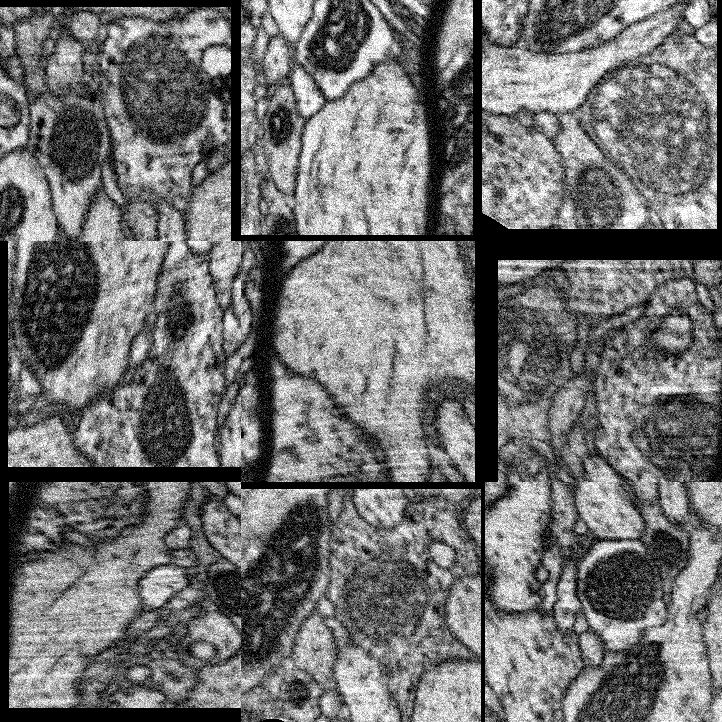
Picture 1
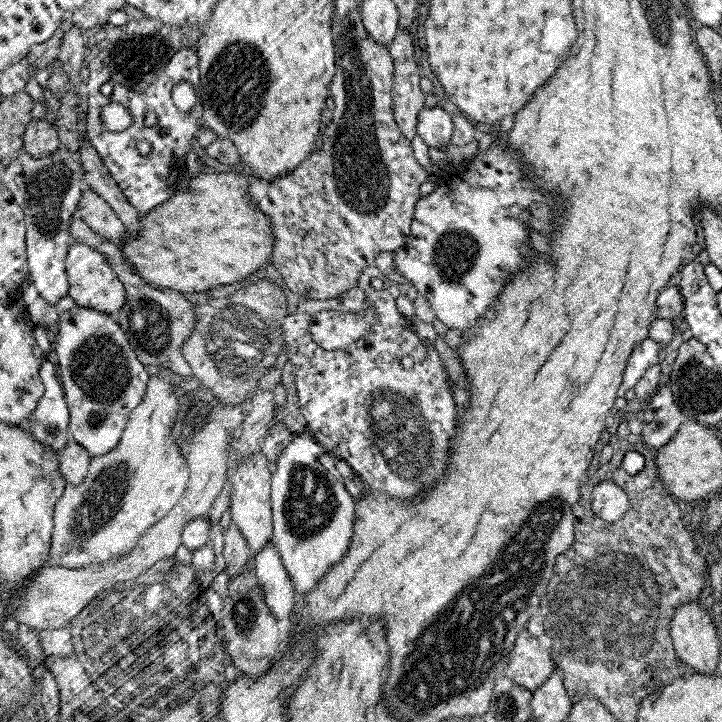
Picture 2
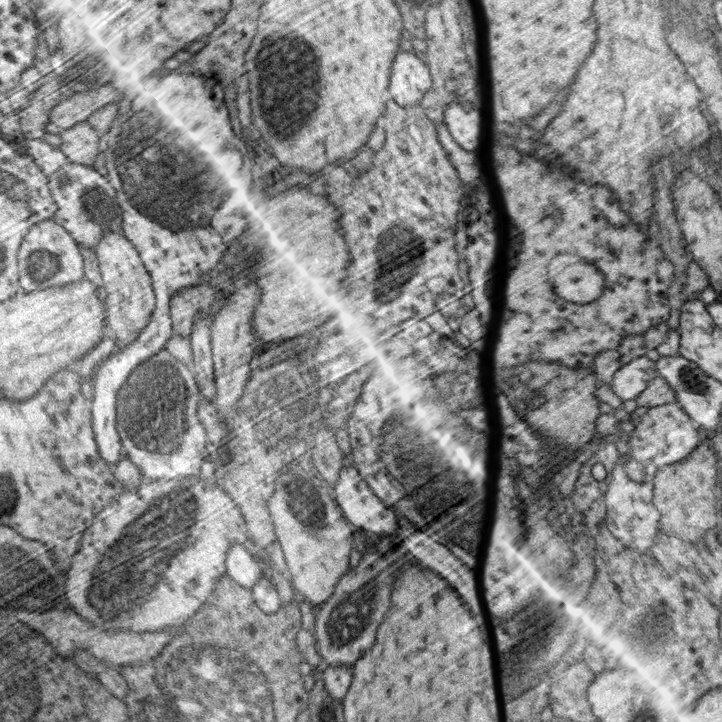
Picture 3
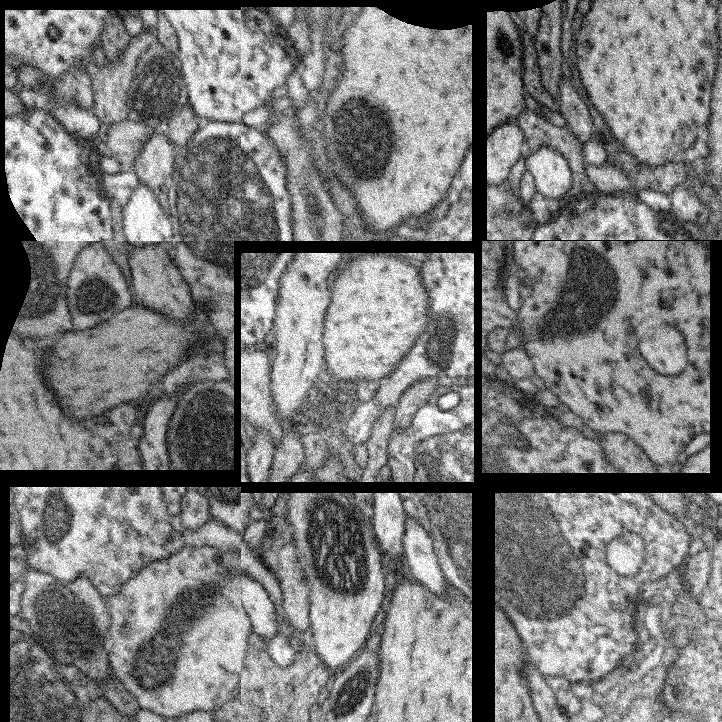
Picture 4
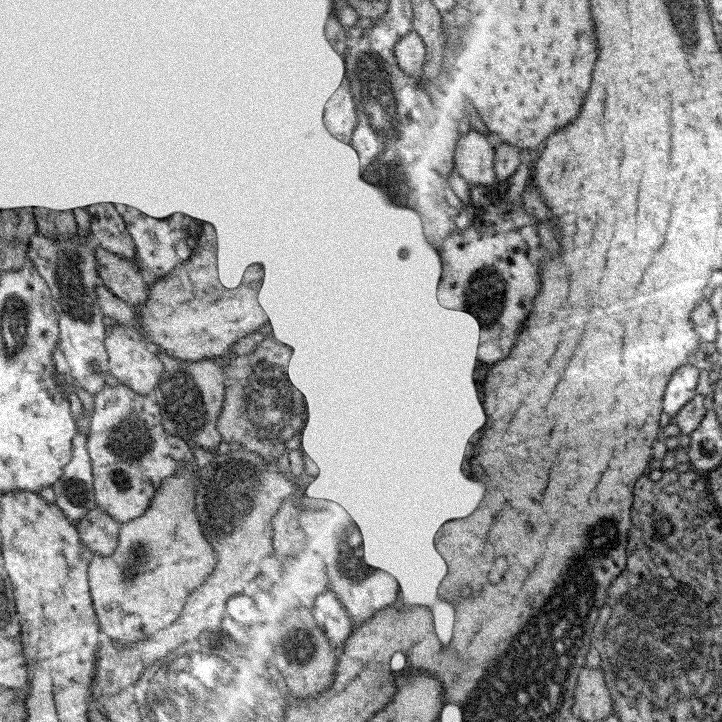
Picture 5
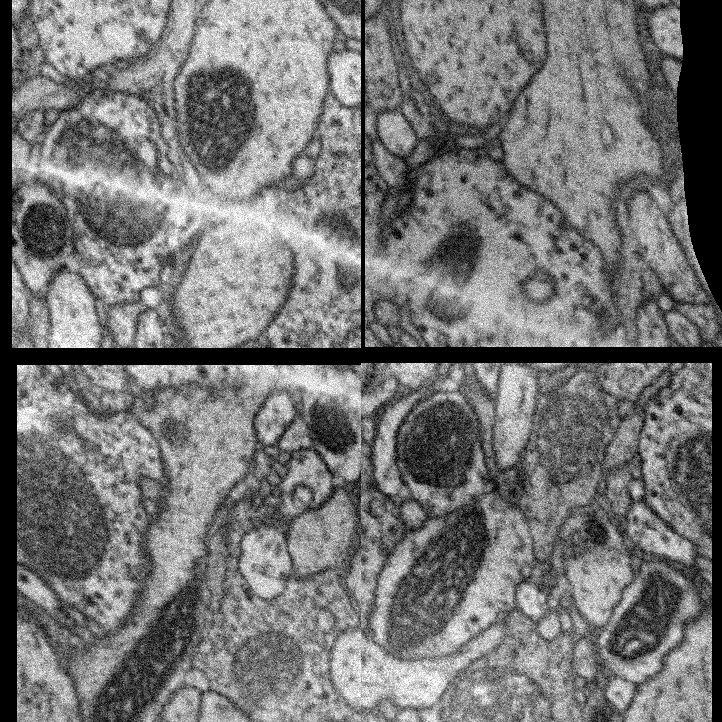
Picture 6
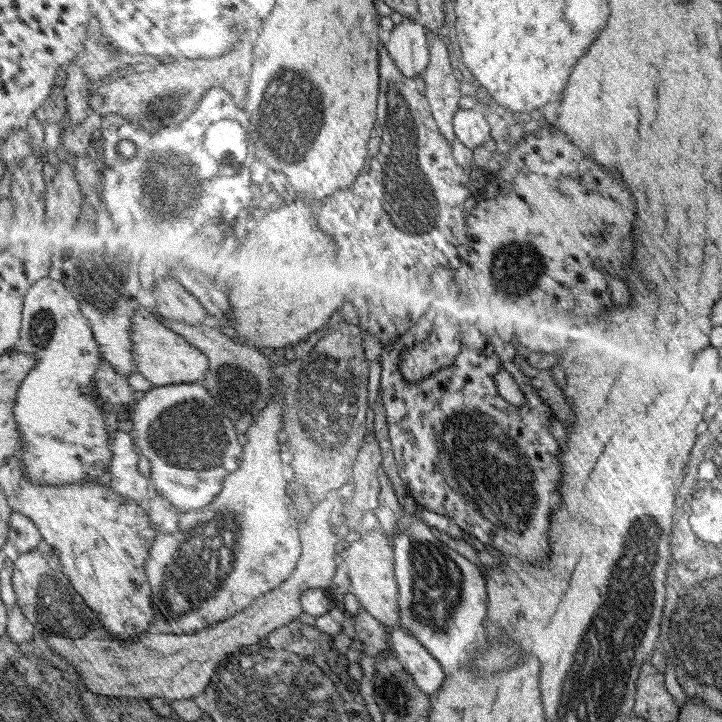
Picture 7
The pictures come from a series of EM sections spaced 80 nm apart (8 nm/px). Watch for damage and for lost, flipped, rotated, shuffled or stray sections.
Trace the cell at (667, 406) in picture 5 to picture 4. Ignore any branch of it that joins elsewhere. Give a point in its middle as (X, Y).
(701, 468)

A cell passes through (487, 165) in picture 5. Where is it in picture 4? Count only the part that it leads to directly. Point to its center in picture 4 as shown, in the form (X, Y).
(552, 177)

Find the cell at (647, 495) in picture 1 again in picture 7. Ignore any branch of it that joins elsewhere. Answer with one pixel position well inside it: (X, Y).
(176, 303)

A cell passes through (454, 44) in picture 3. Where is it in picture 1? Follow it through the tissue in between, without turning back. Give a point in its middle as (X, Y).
(233, 252)

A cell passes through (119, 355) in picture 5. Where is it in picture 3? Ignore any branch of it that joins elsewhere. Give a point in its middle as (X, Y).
(130, 288)

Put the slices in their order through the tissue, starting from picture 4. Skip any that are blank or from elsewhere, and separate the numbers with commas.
4, 3, 6, 1, 7, 2, 5

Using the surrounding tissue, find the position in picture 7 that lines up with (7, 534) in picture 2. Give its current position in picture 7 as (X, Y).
(110, 605)

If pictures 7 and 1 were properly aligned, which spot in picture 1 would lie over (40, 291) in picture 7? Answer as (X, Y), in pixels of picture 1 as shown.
(11, 168)

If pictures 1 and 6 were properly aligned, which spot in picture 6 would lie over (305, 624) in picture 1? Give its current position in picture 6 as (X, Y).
(180, 698)

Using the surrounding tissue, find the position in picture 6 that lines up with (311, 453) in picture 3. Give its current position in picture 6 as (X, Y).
(603, 478)

